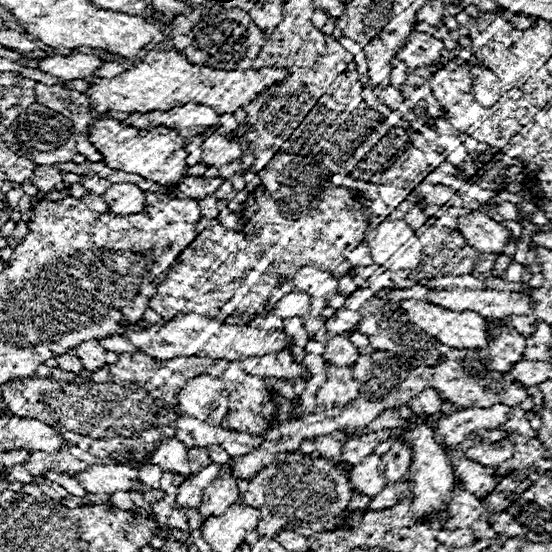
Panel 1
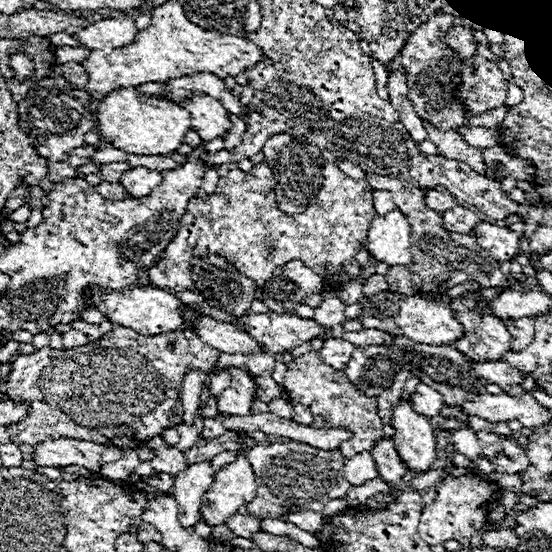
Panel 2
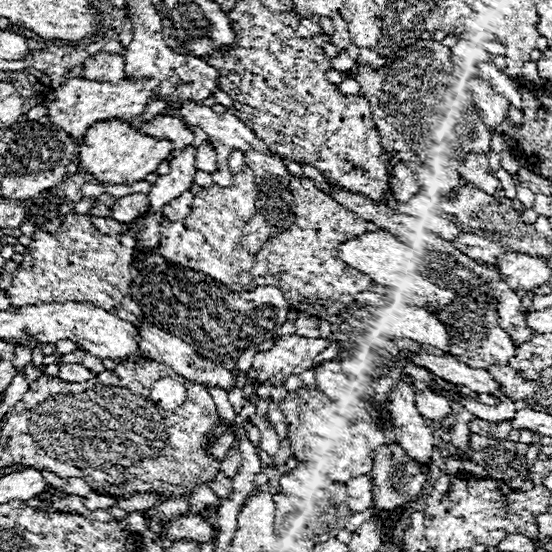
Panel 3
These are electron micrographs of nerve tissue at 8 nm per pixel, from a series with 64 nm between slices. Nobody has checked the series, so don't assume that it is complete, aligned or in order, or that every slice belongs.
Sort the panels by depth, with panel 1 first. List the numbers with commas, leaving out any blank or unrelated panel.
1, 2, 3

